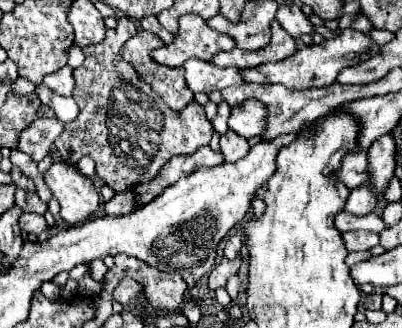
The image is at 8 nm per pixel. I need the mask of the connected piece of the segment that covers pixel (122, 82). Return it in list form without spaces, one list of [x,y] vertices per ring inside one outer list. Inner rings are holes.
[[[119,17],[117,27],[107,29],[107,35],[101,43],[89,45],[83,49],[85,63],[79,69],[75,69],[77,87],[73,91],[73,97],[79,105],[79,115],[75,121],[65,123],[61,137],[55,139],[55,147],[65,163],[77,165],[77,161],[81,157],[91,157],[95,161],[95,173],[117,193],[155,179],[171,157],[195,153],[199,147],[209,145],[211,135],[213,135],[213,127],[211,127],[209,119],[205,117],[205,111],[199,103],[195,103],[195,101],[189,103],[181,113],[171,111],[159,99],[159,95],[155,95],[151,91],[151,87],[147,87],[147,83],[143,83],[143,79],[139,79],[139,75],[135,75],[135,69],[131,65],[123,63],[123,59],[119,59],[119,51],[121,51],[123,43],[127,39],[131,39],[131,35],[135,35],[135,31],[137,31],[137,25],[131,19]]]

